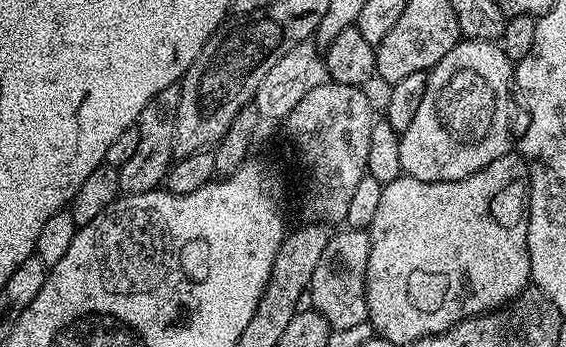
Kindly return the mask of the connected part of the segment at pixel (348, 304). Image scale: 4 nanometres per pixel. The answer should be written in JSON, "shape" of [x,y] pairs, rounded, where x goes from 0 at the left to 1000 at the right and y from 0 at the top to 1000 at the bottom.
{"shape":[[[606,657],[606,671],[590,671],[580,712],[572,712],[572,735],[565,735],[565,758],[558,758],[558,781],[551,781],[548,830],[549,873],[557,896],[580,919],[585,951],[608,942],[629,942],[629,931],[643,931],[647,911],[647,784],[650,781],[650,735],[654,732],[654,674],[645,660]]]}

